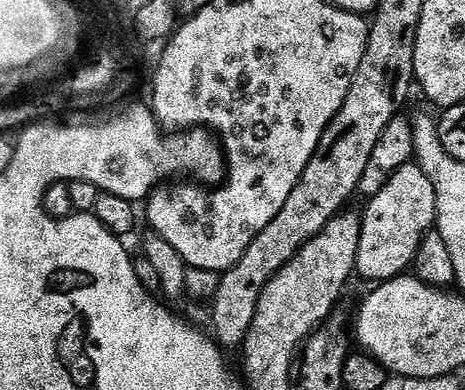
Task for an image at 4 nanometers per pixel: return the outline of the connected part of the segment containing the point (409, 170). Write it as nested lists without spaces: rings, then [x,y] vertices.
[[[412,161],[401,165],[389,177],[389,185],[381,193],[370,196],[366,203],[367,208],[361,211],[361,245],[357,245],[355,270],[358,278],[372,279],[372,284],[388,283],[412,270],[417,249],[436,226],[437,193],[433,181]]]

